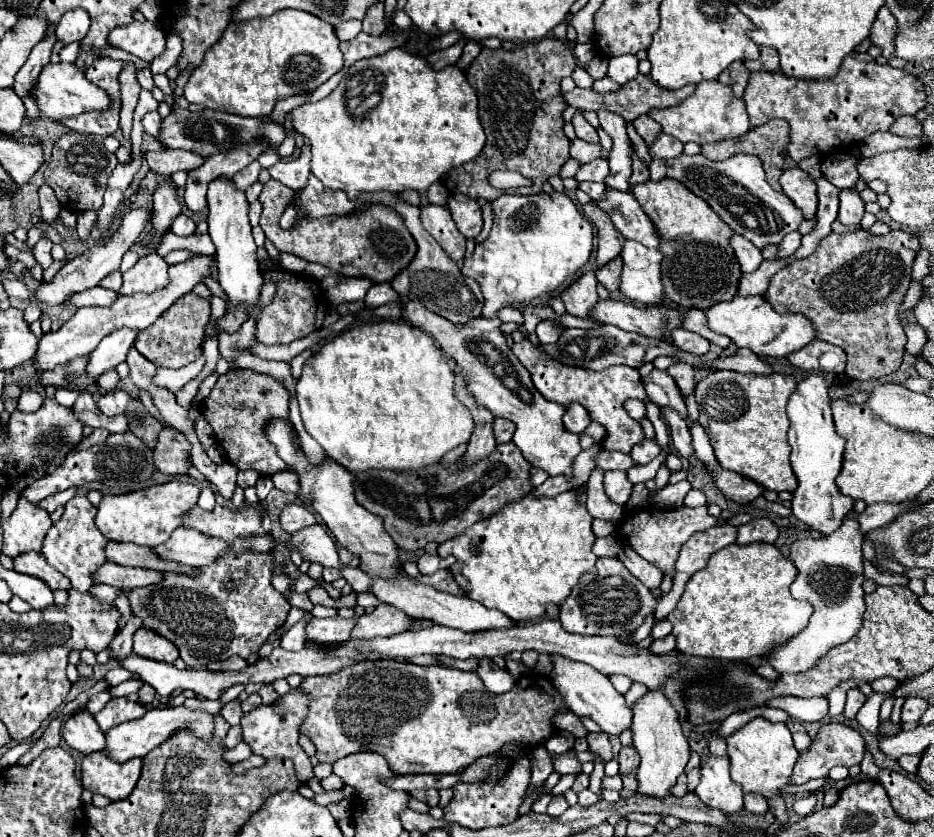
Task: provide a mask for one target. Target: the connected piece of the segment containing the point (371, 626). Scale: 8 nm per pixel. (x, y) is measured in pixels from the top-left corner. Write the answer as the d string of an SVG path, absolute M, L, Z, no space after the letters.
M377 605L373 613L361 615L351 631L351 639L391 637L409 629L411 617L391 605Z

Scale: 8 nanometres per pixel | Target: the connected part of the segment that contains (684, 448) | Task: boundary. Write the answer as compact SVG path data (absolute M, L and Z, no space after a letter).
M661 409L665 421L669 423L671 427L671 441L673 441L673 447L677 449L677 453L683 457L683 459L691 459L693 457L693 445L691 445L691 433L687 429L687 423L677 415L677 411L673 409Z

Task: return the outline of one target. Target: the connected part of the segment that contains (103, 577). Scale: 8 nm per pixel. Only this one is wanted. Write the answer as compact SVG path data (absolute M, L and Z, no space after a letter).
M107 561L101 567L97 567L97 571L93 573L93 583L107 583L107 585L113 585L119 589L131 589L131 587L143 587L143 585L159 583L161 577L163 575L159 571L121 567L117 563Z

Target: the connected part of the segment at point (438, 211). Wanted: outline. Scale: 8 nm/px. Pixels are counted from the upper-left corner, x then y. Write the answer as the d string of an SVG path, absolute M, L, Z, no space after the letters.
M425 205L421 209L421 223L425 231L443 247L443 251L453 259L455 263L463 261L465 255L465 237L455 227L455 221L451 219L451 213L447 207L439 205Z

